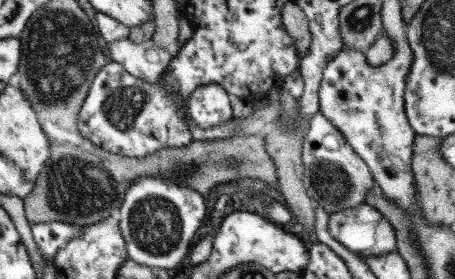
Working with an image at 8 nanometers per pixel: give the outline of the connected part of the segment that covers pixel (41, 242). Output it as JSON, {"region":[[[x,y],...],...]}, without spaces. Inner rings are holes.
{"region":[[[46,222],[30,224],[32,239],[35,241],[38,254],[52,263],[53,255],[68,240],[78,236],[84,225],[67,224],[64,222]]]}

